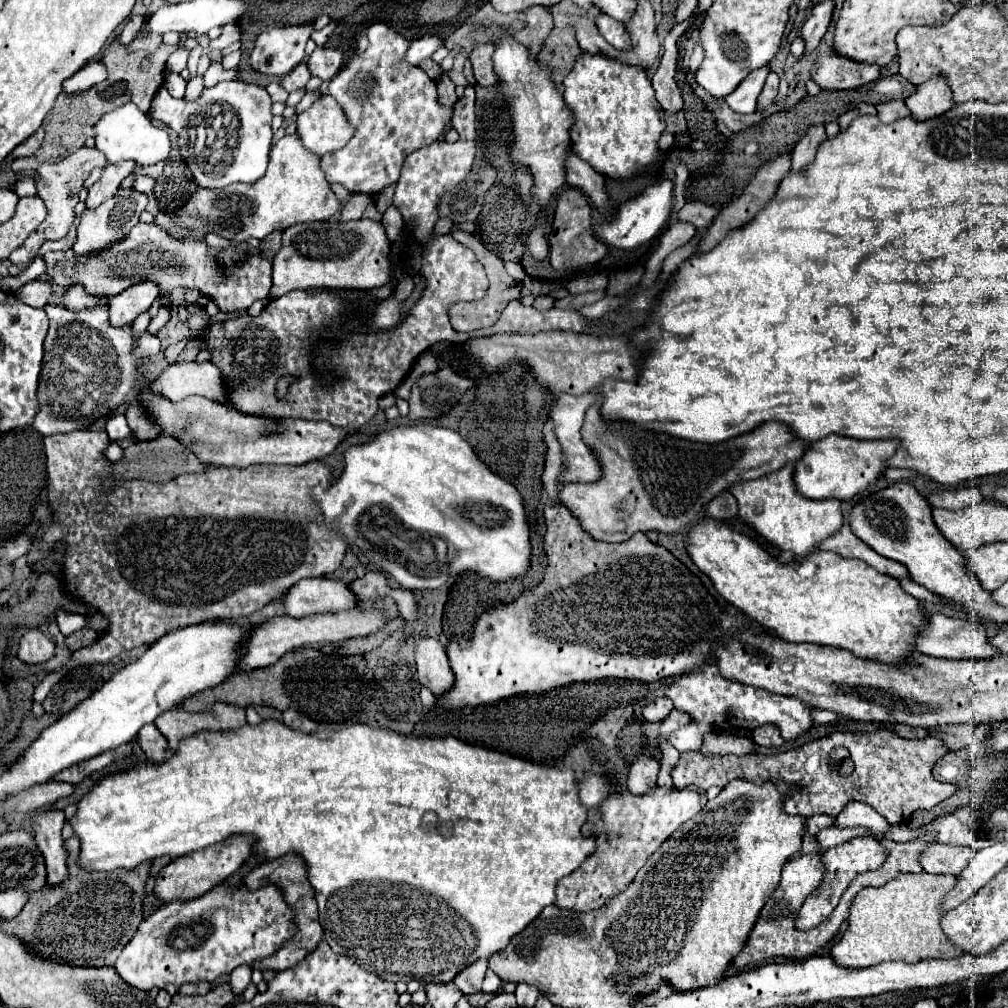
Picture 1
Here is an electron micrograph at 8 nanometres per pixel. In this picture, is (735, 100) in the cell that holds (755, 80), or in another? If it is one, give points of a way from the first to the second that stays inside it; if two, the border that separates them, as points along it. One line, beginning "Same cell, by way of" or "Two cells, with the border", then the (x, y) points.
Same cell, by way of (746, 90)

